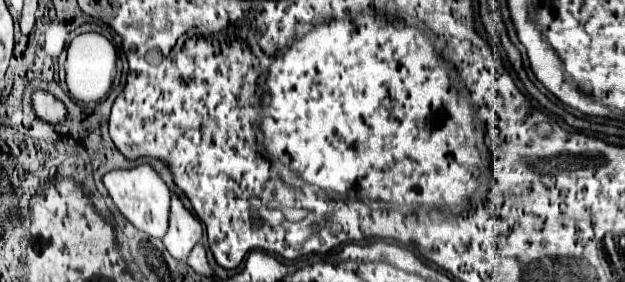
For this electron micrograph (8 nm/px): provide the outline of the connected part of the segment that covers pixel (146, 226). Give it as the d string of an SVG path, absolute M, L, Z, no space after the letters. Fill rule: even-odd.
M141 164L131 170L113 170L105 176L105 188L109 190L115 206L121 214L141 232L147 232L153 238L163 238L169 226L169 204L171 192L165 182L155 174L149 164Z

